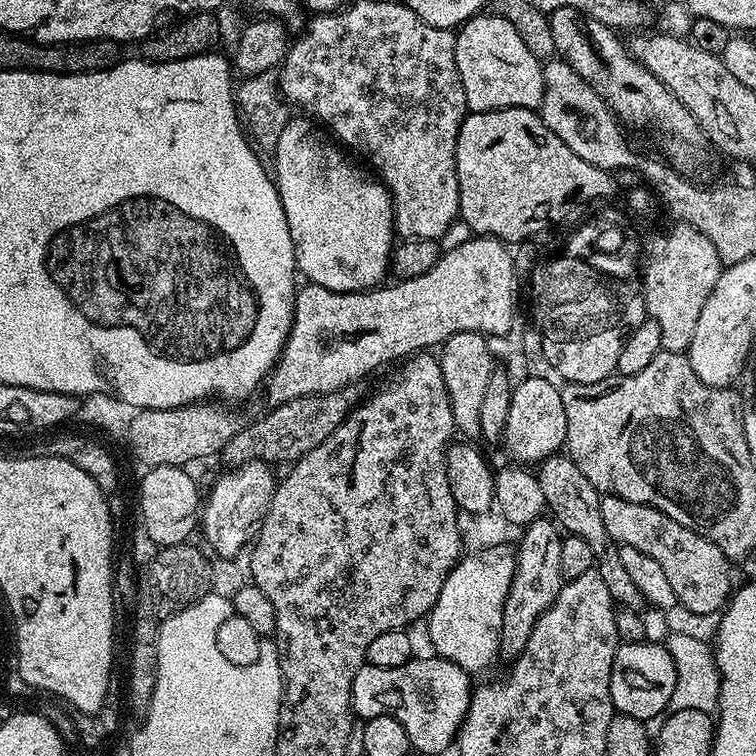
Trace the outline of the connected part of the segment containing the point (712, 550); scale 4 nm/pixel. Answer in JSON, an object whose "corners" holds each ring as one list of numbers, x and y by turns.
{"corners":[[601,495,602,522,606,526,606,534,616,545,634,550,642,550,642,554,650,554,658,566,666,573,670,587,674,590,677,605,696,616,708,616,711,612,719,613,727,605,733,591,734,583,728,577,730,561,714,542,702,538,702,534,694,534,686,526,674,522,662,510,651,508,649,504,626,502,626,498]]}

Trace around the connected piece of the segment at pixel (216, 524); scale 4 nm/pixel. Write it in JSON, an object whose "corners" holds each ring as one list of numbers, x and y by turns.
{"corners":[[260,460,225,473,225,476,217,475,215,483,207,489,202,504,202,532,204,528,204,536,217,557,236,557,249,547,250,541,259,532,270,510,278,480,273,469]]}

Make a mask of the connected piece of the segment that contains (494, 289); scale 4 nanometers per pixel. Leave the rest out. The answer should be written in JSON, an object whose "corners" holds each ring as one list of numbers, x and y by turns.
{"corners":[[473,235,468,239,472,240,464,240,461,244,454,245,449,252,447,249,447,251,440,255,438,262,434,266,430,266,430,270,426,274,418,274,418,278,410,278,409,280,396,280,392,282,392,285,389,283,387,286,369,288,367,292,339,292,338,290,326,290,326,286,318,286,311,282,305,283,296,293,296,305,292,315,292,329,288,331,284,348,280,351,280,359,276,361,276,366,272,369,266,381,269,405,285,404,294,398,330,394,343,388,359,385,361,383,359,380,363,376,370,375,375,368,380,368,383,364,390,363,391,360,400,362,413,354,420,354,425,350,435,349,459,332,478,332,485,338,495,338,506,336,513,331,512,307,516,304,516,268,512,265,511,254,508,253,510,251,509,245,505,241,496,240,492,236]]}

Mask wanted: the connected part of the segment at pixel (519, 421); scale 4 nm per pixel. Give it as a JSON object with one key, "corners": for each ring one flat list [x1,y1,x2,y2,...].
{"corners":[[532,376,519,381,512,390,502,448,516,459,513,461,524,466,536,466,547,456,557,455,565,447,565,438,566,410,562,406,560,388]]}

